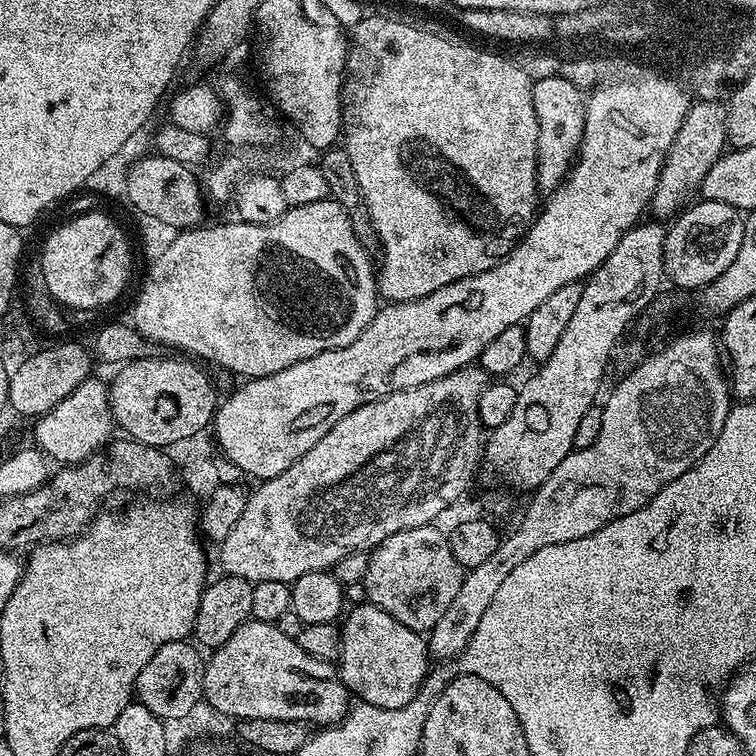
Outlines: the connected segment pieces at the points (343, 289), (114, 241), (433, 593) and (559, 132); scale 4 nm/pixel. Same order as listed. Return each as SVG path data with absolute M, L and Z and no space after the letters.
M337 200L289 208L269 224L235 223L177 231L174 242L147 265L144 285L132 308L132 327L153 343L180 347L189 357L213 360L226 371L244 376L240 378L255 378L278 374L294 362L354 342L376 317L374 260L354 238L350 218Z
M88 212L85 216L76 216L56 228L44 244L44 253L38 256L42 274L46 274L46 286L50 294L65 309L104 308L112 304L124 292L128 284L128 275L132 272L132 248L124 237L124 232L108 216L100 212Z
M427 524L410 530L398 530L398 534L390 534L377 546L371 549L368 557L368 573L364 576L362 591L365 592L367 603L377 604L386 614L393 616L402 626L410 626L410 630L421 634L427 633L450 610L450 602L458 598L458 590L464 581L465 569L460 567L458 558L450 551L447 535L439 532L436 526Z
M560 76L532 81L534 114L538 118L538 154L536 155L536 183L539 191L551 194L572 169L580 150L584 133L586 96L573 82Z

